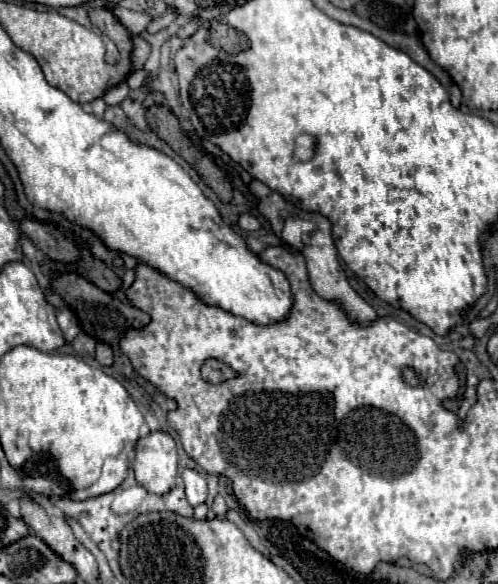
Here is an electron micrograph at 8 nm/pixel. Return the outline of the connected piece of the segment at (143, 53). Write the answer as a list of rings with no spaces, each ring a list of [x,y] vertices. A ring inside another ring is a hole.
[[[133,37],[133,71],[141,69],[143,63],[147,61],[149,57],[149,45],[145,43],[143,37]]]

